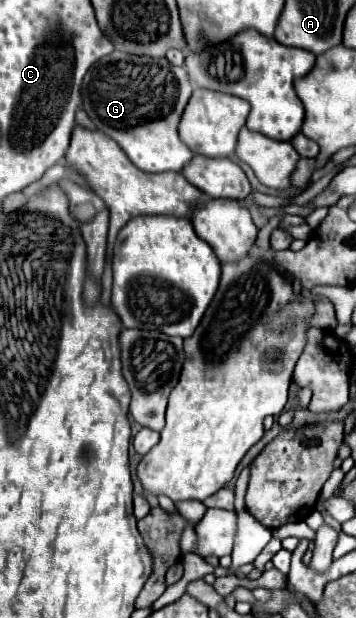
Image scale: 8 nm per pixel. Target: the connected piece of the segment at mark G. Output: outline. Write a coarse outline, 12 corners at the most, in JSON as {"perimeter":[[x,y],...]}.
{"perimeter":[[114,51],[84,111],[146,173],[194,153],[178,123],[192,83],[166,57]]}

